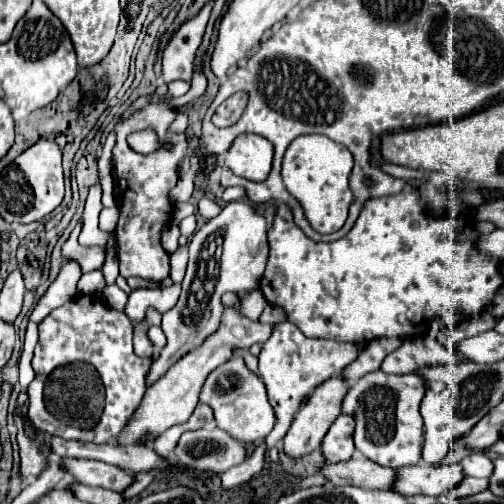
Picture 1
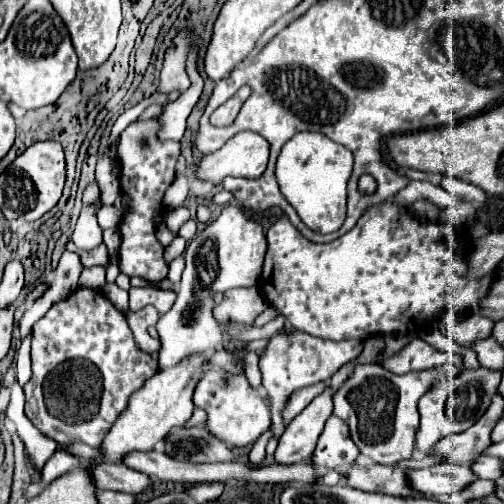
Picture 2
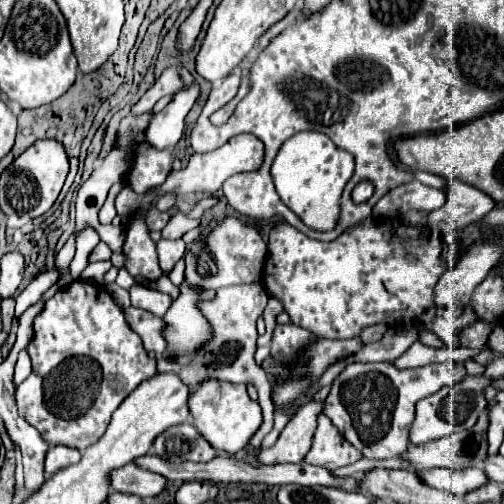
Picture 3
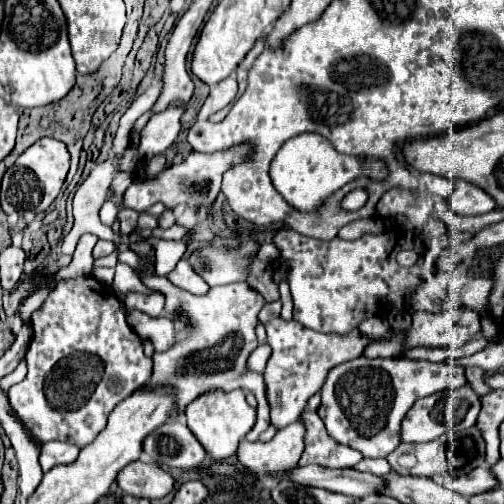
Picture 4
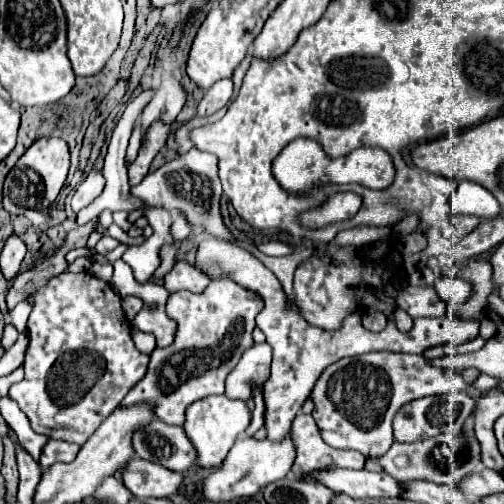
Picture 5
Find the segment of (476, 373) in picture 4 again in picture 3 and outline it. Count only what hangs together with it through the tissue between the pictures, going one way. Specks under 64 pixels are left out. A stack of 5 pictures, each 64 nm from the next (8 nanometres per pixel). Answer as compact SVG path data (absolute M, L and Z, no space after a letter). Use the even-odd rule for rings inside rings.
M489 386L484 391L485 398L489 403L489 407L480 414L480 420L468 428L468 432L456 432L456 434L448 434L440 440L434 440L434 442L428 442L424 446L408 446L408 452L402 456L404 460L410 460L414 462L414 468L416 470L426 470L426 468L452 468L452 470L462 470L462 468L470 468L470 466L480 466L484 462L484 456L488 454L486 446L488 446L488 425L489 425L489 409L492 408L492 404L496 404L496 394L498 389L493 386Z

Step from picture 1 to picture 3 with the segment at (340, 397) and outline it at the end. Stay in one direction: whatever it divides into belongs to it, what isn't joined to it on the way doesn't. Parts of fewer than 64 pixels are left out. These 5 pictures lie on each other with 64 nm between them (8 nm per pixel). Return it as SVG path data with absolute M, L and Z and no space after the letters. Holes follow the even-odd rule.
M306 402L294 418L282 430L278 442L272 448L260 448L256 458L262 464L282 464L282 462L302 462L308 448L312 446L312 436L316 430L318 416L324 414L324 402Z

